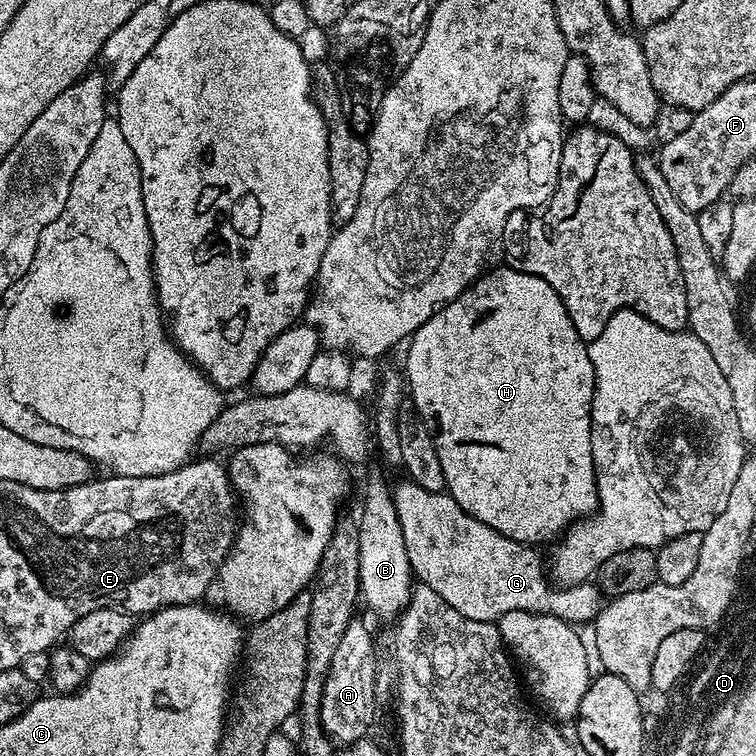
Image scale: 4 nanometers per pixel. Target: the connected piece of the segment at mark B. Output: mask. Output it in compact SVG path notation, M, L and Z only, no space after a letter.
M378 472L369 474L364 488L364 504L357 519L359 530L359 582L363 603L380 616L394 618L408 605L414 587L412 567L406 554L402 526L397 510L383 476Z

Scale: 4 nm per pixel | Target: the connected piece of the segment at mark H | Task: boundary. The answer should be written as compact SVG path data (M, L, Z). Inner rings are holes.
M493 267L468 287L454 302L438 309L424 325L407 341L408 357L402 363L402 372L406 377L406 388L410 393L412 407L417 408L428 427L428 433L434 438L434 446L438 450L438 462L442 462L442 474L447 495L453 496L478 522L498 530L519 544L541 546L547 540L555 541L571 524L585 519L596 511L600 495L596 492L596 471L594 470L594 454L592 453L592 399L596 375L590 362L590 354L585 340L578 338L578 330L574 330L574 322L570 322L570 314L558 298L554 286L534 274L519 267Z

